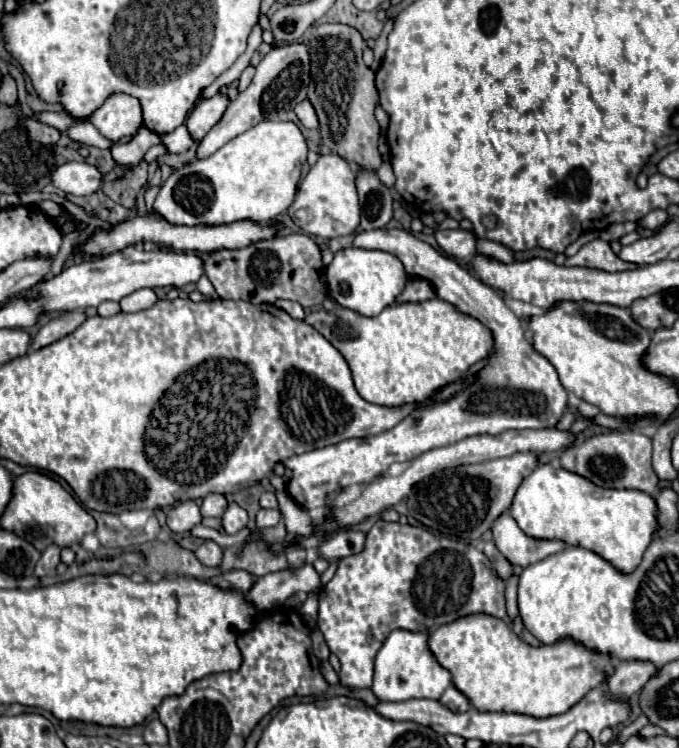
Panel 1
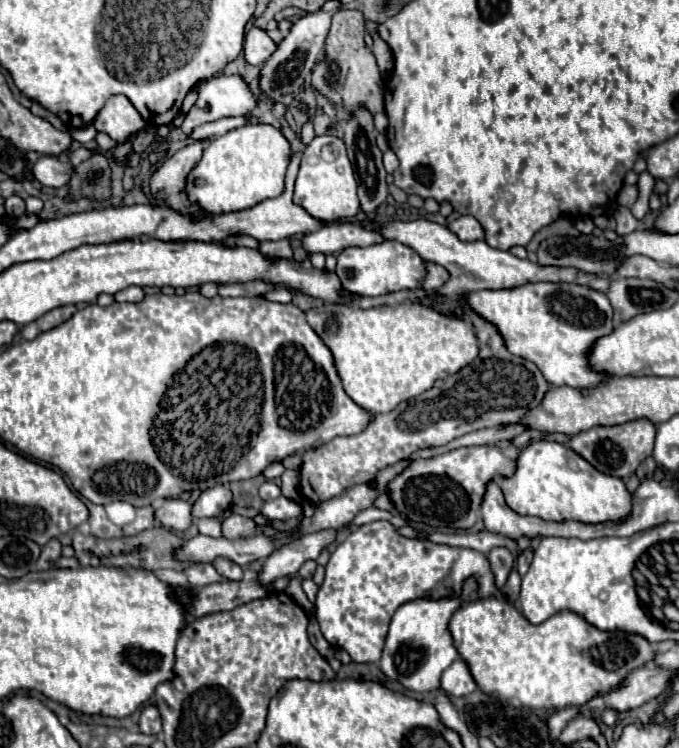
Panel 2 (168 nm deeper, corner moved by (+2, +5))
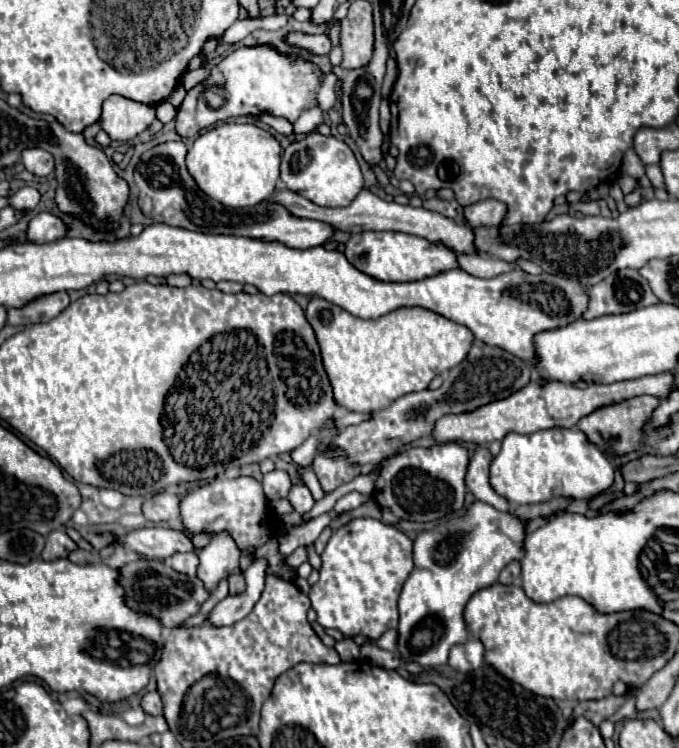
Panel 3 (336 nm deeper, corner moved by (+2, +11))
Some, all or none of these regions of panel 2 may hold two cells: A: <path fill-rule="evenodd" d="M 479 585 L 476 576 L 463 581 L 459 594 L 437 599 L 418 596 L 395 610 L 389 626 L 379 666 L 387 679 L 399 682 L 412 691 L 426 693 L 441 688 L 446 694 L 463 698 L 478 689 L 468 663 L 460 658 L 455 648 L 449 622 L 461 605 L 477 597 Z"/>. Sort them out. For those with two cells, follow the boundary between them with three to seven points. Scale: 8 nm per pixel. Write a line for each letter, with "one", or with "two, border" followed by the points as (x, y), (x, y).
A: two, border (459, 658), (440, 675), (440, 687)

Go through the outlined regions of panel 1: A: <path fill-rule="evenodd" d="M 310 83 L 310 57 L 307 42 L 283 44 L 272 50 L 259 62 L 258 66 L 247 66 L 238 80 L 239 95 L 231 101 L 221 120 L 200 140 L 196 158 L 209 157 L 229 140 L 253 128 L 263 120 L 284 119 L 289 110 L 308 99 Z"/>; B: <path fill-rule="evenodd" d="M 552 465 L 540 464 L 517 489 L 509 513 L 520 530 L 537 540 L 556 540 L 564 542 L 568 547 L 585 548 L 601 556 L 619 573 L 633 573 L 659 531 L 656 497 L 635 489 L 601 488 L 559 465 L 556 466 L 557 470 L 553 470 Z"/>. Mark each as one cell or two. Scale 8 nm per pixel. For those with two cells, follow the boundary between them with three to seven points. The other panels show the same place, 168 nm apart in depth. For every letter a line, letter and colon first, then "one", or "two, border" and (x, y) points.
A: two, border (256, 67), (251, 81), (243, 91), (239, 92)
B: one

